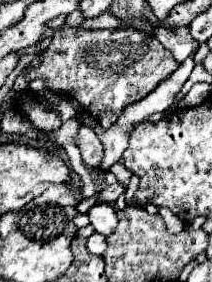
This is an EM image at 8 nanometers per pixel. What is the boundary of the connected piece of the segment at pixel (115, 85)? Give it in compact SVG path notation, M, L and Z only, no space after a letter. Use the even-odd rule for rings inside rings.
M62 26L54 32L50 46L42 52L42 62L36 68L30 68L30 72L24 74L24 80L44 80L50 92L70 96L104 128L110 128L128 104L148 96L178 66L180 62L174 60L170 50L136 28L84 30L80 26ZM82 62L84 70L78 70Z

